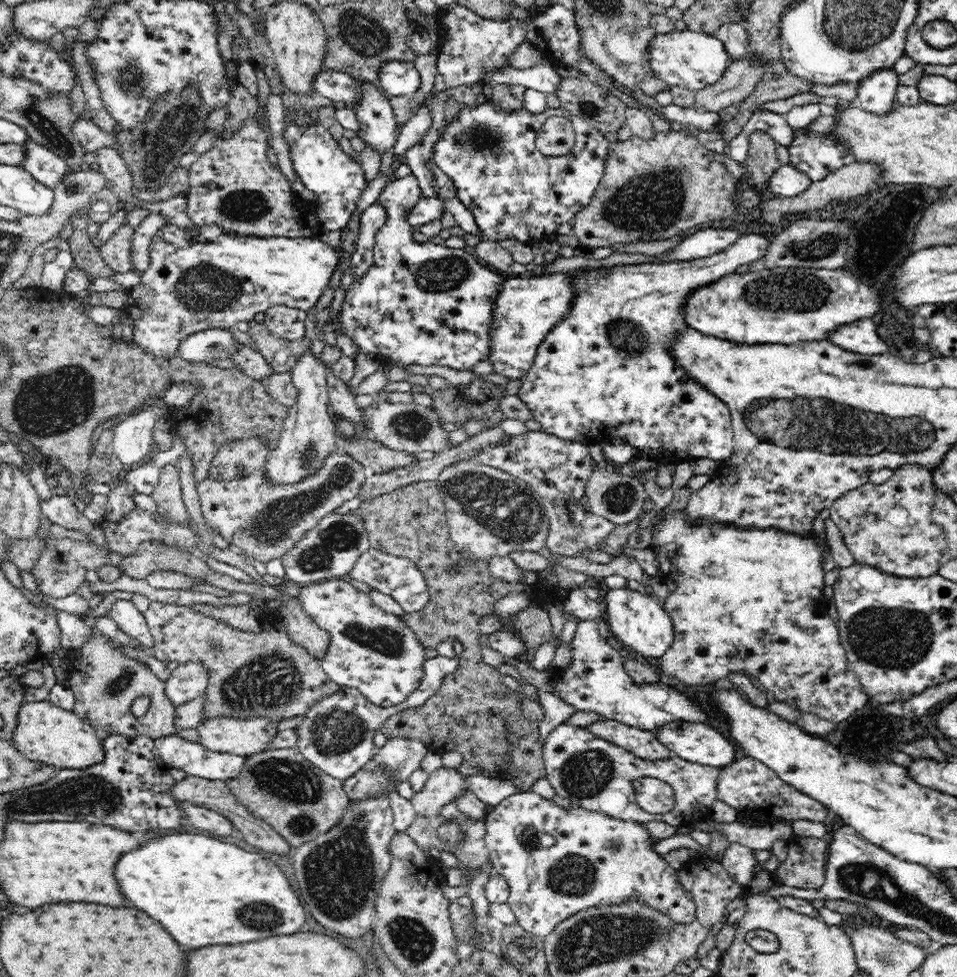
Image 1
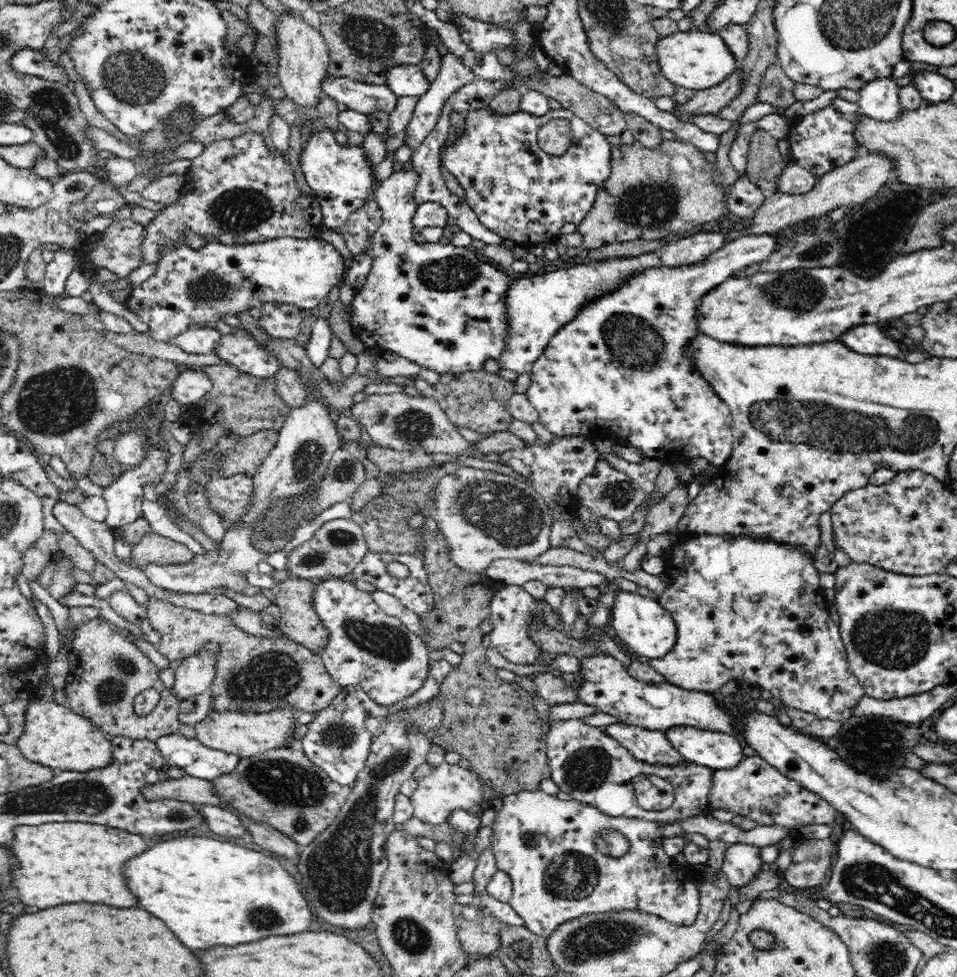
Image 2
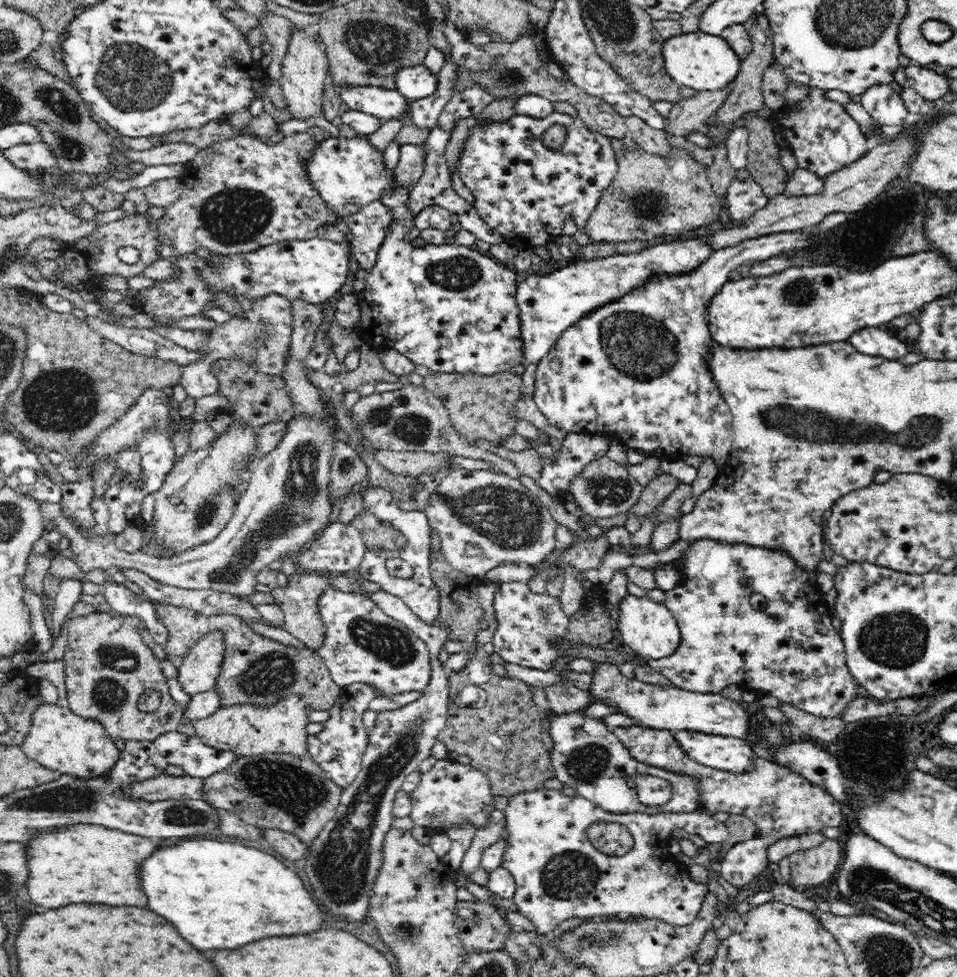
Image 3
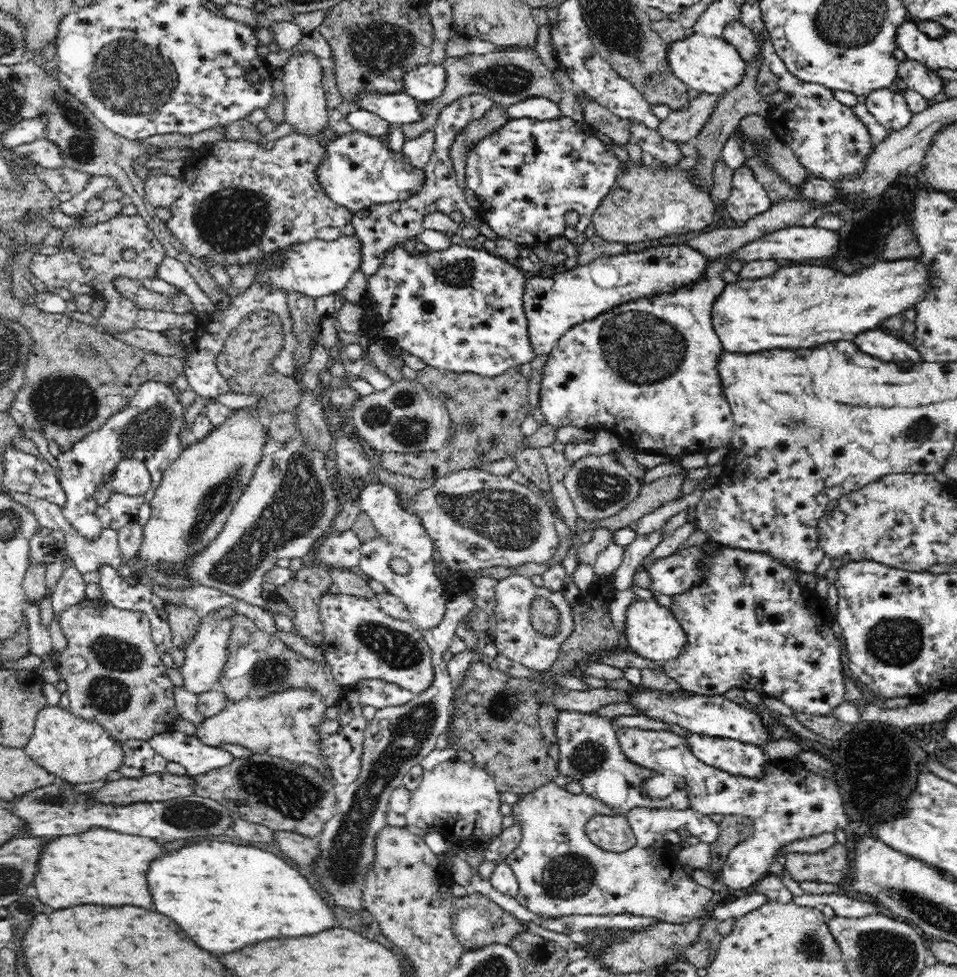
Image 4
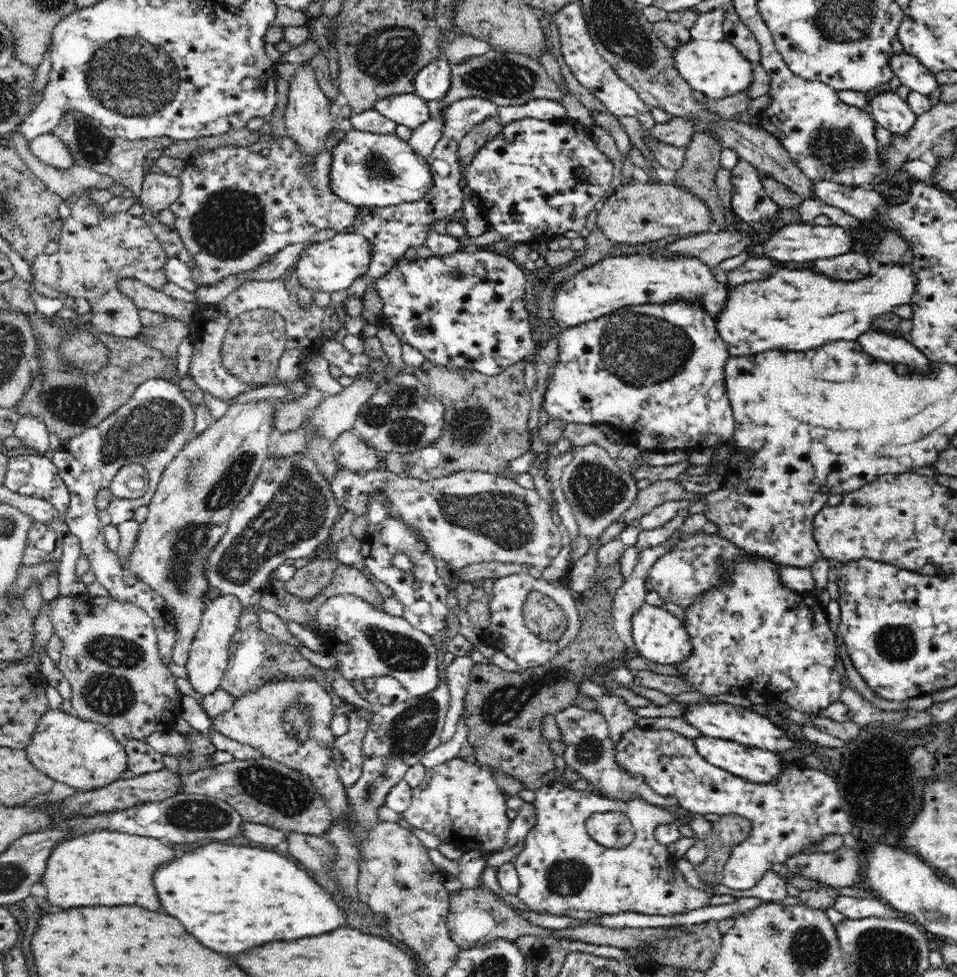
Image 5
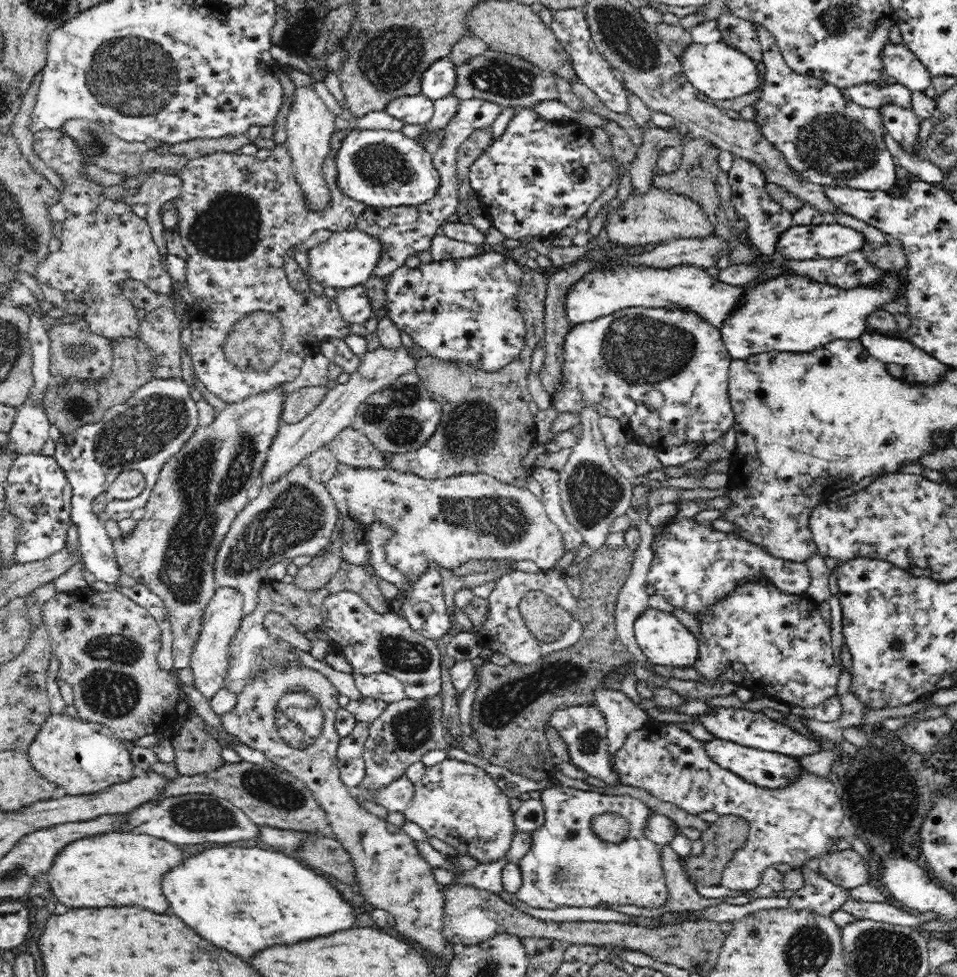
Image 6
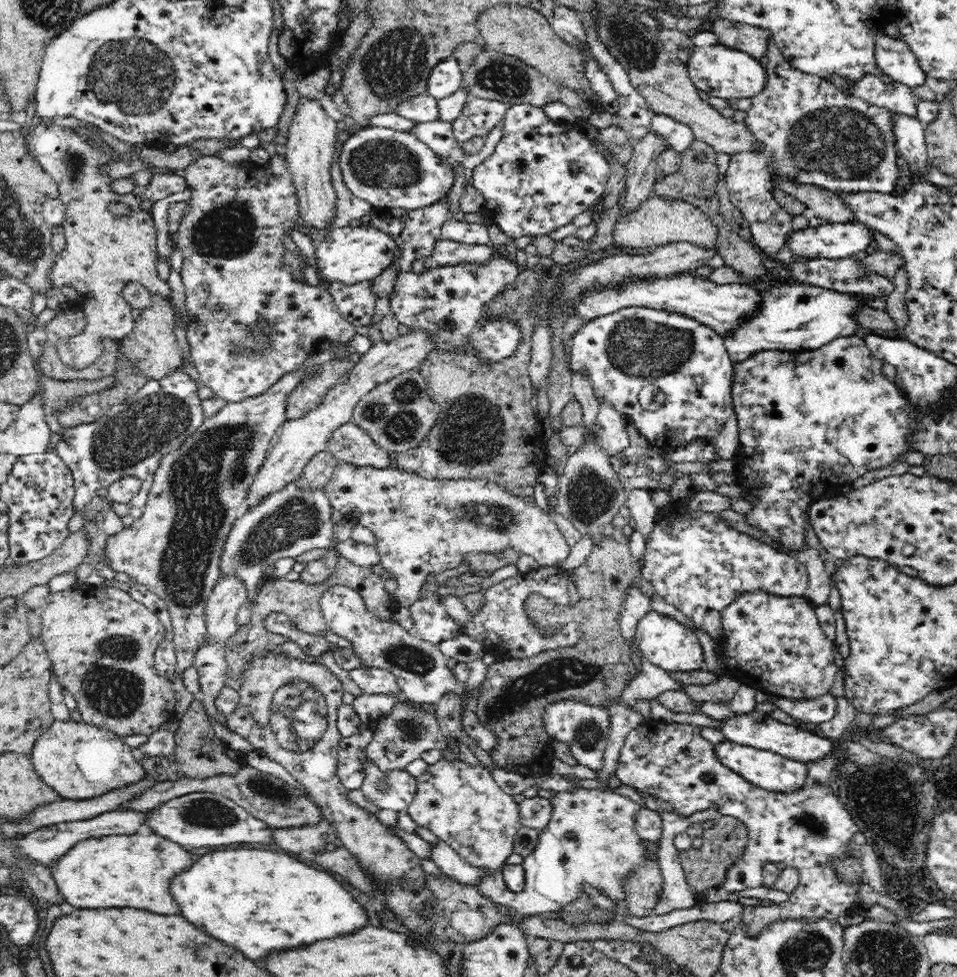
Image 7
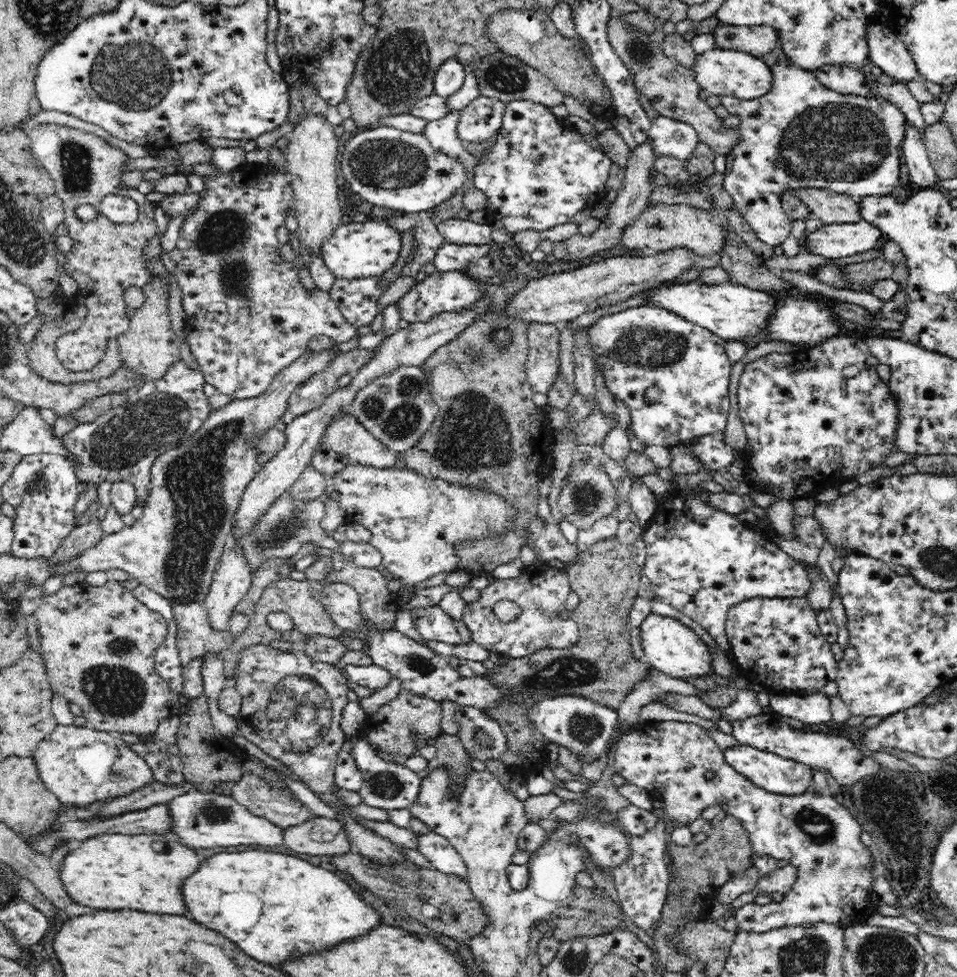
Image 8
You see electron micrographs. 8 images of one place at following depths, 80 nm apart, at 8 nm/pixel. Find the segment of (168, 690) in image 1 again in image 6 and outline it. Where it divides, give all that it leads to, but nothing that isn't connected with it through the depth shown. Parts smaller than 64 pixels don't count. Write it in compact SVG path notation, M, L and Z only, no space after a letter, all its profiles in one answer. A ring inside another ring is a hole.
M229 586L217 588L214 596L206 605L203 625L197 646L193 649L190 667L194 675L195 686L208 700L223 688L223 682L229 666L229 645L239 629L243 617L243 597L241 590Z

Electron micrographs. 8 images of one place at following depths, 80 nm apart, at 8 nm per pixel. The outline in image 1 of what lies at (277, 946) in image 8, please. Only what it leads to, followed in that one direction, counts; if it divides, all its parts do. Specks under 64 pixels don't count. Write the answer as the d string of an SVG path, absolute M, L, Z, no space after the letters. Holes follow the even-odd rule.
M174 832L168 836L160 834L160 838L148 838L142 848L136 848L134 852L122 856L118 868L114 870L114 876L118 876L118 886L122 888L122 894L126 896L130 906L158 920L174 936L174 940L178 940L180 946L188 948L202 948L212 944L242 944L268 936L300 932L302 924L306 922L306 914L287 877L276 866L278 862L261 851L254 849L258 854L250 854L237 845L232 846L208 836L212 835L204 832Z

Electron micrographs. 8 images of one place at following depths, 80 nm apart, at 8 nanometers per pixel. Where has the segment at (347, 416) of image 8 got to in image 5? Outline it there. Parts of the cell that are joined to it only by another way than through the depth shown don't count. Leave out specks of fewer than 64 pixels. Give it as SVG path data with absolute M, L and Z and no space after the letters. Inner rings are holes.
M354 430L340 433L333 440L332 450L339 467L350 472L368 472L378 466L376 450L369 446Z

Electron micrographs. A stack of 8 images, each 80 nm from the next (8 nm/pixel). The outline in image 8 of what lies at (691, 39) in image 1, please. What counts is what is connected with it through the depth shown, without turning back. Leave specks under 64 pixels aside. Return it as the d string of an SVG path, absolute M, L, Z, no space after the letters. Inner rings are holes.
M716 47L698 55L692 70L701 88L717 97L730 96L741 100L756 100L769 94L774 81L770 66L761 58L754 57L748 52L724 51Z

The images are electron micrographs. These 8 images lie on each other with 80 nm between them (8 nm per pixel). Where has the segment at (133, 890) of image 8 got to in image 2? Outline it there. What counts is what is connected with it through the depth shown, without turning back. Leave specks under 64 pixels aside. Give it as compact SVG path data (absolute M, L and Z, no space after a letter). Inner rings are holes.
M68 821L39 824L36 828L22 826L16 828L14 833L16 833L16 840L8 847L12 847L14 853L16 853L14 848L18 848L18 860L22 860L22 872L18 872L16 890L20 892L20 900L26 906L48 908L48 906L58 906L58 904L68 904L68 902L92 902L92 904L100 902L100 904L108 904L116 908L120 906L130 908L136 904L134 896L126 888L122 870L128 858L142 852L146 844L150 844L148 839L106 825Z

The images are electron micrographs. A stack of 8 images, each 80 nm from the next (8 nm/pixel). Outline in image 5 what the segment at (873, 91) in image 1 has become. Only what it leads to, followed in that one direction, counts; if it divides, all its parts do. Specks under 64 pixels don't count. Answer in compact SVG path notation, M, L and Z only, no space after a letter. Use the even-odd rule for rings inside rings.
M892 91L876 94L872 98L869 112L872 113L878 125L895 135L905 135L917 119L917 115L909 105Z

